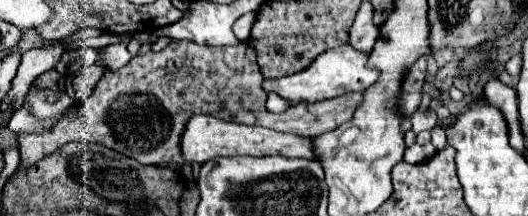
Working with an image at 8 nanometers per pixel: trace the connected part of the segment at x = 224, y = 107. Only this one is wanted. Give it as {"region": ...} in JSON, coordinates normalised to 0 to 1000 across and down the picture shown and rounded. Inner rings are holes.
{"region":[[[330,190],[299,245],[284,236],[252,264],[223,329],[201,329],[178,431],[155,477],[148,542],[133,560],[117,551],[95,616],[38,616],[34,671],[42,764],[68,755],[129,653],[155,653],[193,662],[269,764],[341,755],[352,782],[348,819],[367,838],[360,755],[345,736],[337,681],[345,588],[367,523],[394,523],[424,560],[492,579],[568,634],[602,634],[663,560],[689,468],[686,431],[663,421],[633,458],[557,477],[545,514],[519,532],[504,505],[496,375],[500,356],[485,301],[485,236],[462,199],[447,218],[390,218],[360,190]]]}

